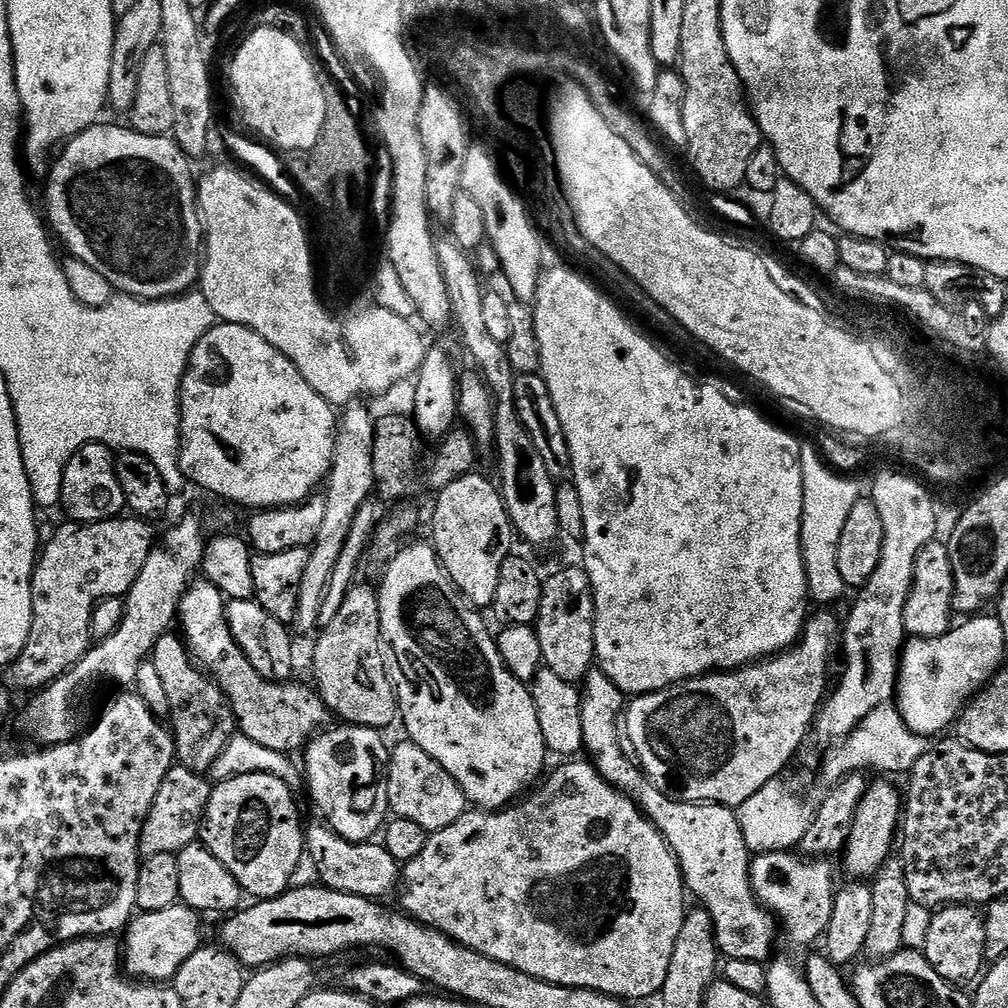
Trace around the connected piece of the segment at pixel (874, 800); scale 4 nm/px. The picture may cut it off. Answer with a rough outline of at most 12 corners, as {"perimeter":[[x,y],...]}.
{"perimeter":[[869,783],[856,811],[844,868],[871,878],[893,855],[902,792]]}

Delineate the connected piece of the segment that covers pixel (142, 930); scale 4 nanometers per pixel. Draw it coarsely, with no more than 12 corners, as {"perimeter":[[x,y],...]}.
{"perimeter":[[182,902],[133,915],[122,964],[171,981],[202,947],[201,913]]}

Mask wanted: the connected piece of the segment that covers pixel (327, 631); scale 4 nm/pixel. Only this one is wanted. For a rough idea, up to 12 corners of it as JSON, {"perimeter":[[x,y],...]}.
{"perimeter":[[353,586],[312,652],[345,725],[397,723],[377,593]]}

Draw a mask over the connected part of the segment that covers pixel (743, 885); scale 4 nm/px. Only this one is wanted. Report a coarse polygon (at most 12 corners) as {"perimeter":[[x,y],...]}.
{"perimeter":[[584,677],[583,751],[666,838],[721,957],[767,961],[739,815],[675,800],[622,739],[626,696]]}

